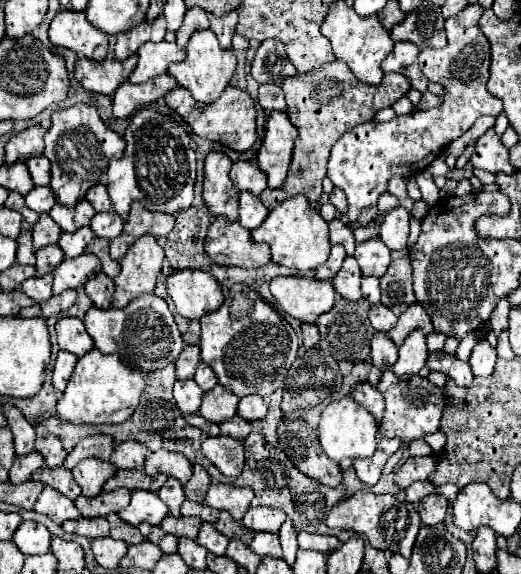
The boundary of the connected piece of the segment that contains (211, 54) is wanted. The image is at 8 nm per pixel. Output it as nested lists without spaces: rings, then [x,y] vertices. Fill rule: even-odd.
[[[211,29],[207,31],[197,31],[191,35],[189,43],[187,43],[187,57],[183,63],[177,65],[169,65],[169,75],[177,81],[179,87],[187,89],[195,101],[199,103],[213,103],[219,99],[219,95],[225,91],[225,87],[229,85],[231,75],[235,73],[235,53],[229,49],[221,49],[215,33]]]

